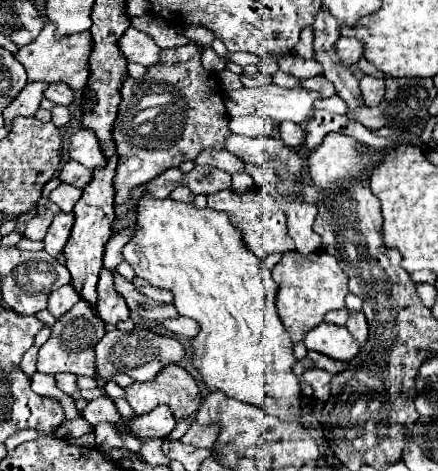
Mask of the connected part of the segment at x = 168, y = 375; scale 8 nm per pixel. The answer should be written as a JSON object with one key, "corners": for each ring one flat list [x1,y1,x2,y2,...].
{"corners":[[177,364,165,366,165,370,161,370,153,380,133,382,131,386,125,388,125,392,127,392,127,402,129,402,129,406,131,406,137,414,147,414,147,412,155,410,157,406,165,404,165,406,171,408,171,412,173,412,173,416,175,416,177,420,193,416,193,414,197,412,201,400,203,400,203,396,199,396,199,386,195,384,193,376,191,376,185,368,181,368,181,366,177,366]]}

